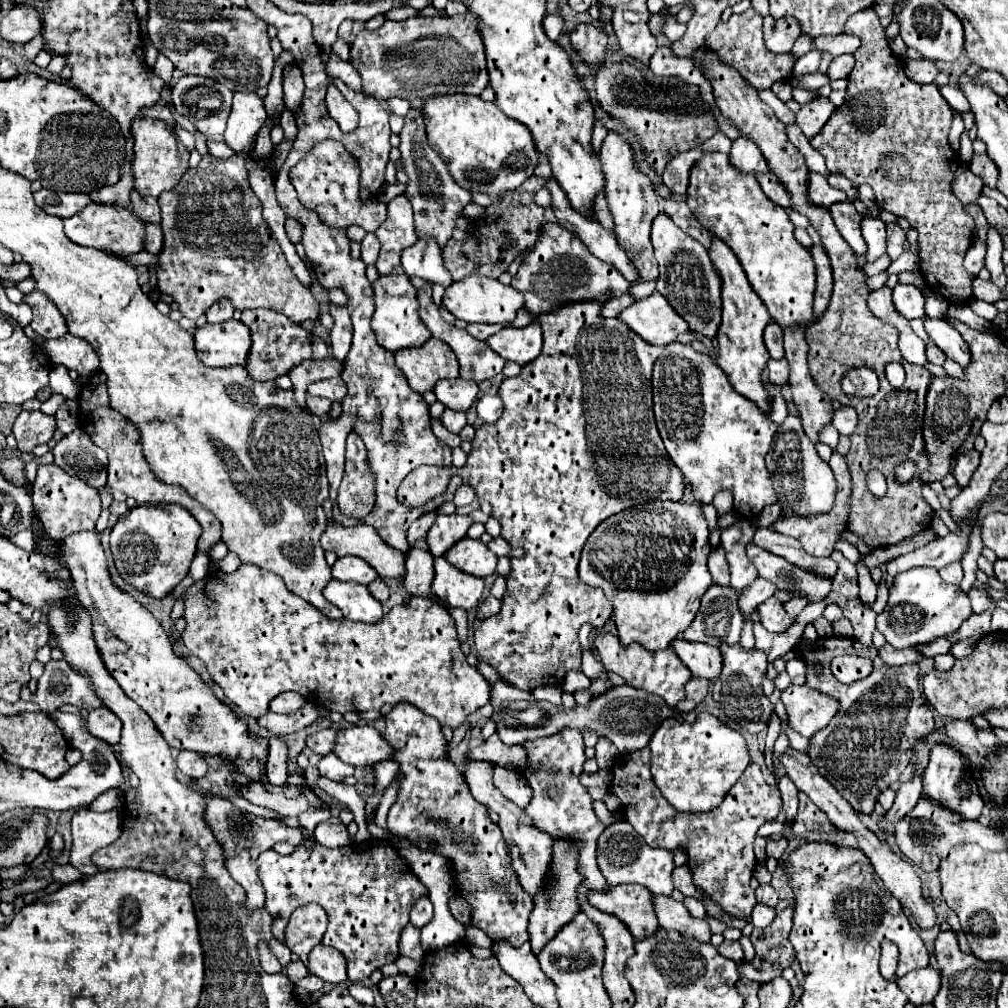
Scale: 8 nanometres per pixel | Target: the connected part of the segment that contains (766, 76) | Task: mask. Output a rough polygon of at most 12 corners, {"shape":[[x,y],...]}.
{"shape":[[754,9],[732,15],[704,47],[758,91],[792,77],[794,59],[766,49]]}

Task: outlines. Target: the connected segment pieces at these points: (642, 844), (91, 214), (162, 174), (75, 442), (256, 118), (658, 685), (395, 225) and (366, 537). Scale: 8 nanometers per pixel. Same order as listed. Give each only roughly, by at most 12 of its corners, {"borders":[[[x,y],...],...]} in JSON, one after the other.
{"borders":[[[628,821],[598,839],[608,885],[672,895],[672,851],[650,847]],[[90,203],[64,219],[70,241],[130,257],[144,225],[126,207]],[[136,117],[134,189],[158,197],[190,151],[160,119]],[[86,431],[64,435],[54,463],[96,491],[106,487],[106,451]],[[234,93],[224,141],[236,153],[254,153],[266,121],[256,93]],[[616,635],[594,639],[606,671],[660,695],[684,699],[690,669],[672,647],[650,653],[622,647]],[[406,195],[388,203],[380,239],[378,273],[400,263],[404,247],[416,243],[414,215]],[[328,521],[320,543],[364,559],[382,579],[404,577],[404,553],[370,525]]]}

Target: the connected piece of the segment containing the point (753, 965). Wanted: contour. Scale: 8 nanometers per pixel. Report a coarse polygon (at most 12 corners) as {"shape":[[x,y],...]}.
{"shape":[[794,907],[768,927],[752,931],[752,961],[738,965],[740,977],[766,983],[790,967],[788,941]]}

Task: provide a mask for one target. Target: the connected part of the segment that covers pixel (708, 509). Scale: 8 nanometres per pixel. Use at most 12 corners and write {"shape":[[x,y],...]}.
{"shape":[[712,504],[701,506],[710,531],[717,526],[717,511]]}

